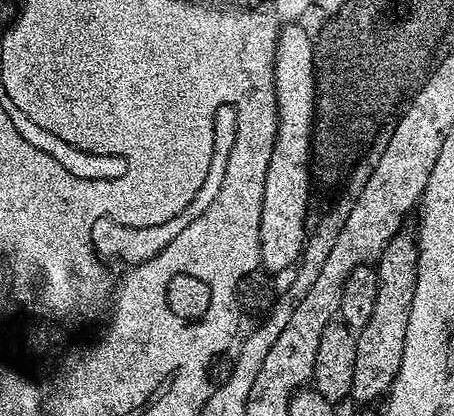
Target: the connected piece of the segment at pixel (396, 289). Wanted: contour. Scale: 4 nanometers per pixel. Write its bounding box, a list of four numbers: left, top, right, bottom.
[354,235,420,400]

